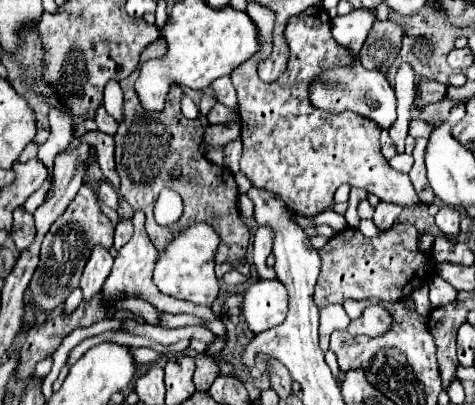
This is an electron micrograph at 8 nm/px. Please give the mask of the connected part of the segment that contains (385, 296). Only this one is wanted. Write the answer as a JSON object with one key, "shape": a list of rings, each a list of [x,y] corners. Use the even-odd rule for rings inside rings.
{"shape":[[[395,222],[391,230],[377,238],[365,238],[355,228],[337,232],[323,248],[323,268],[315,284],[315,304],[319,308],[343,304],[347,298],[377,296],[383,302],[397,302],[409,296],[415,288],[427,282],[435,270],[429,266],[429,256],[419,250],[419,230],[411,224]]]}

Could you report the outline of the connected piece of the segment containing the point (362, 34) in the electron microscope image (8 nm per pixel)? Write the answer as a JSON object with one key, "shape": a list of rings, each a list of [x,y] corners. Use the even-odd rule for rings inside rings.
{"shape":[[[357,8],[345,16],[335,16],[331,32],[339,44],[349,48],[357,56],[373,24],[375,24],[375,8],[373,12],[367,8]]]}

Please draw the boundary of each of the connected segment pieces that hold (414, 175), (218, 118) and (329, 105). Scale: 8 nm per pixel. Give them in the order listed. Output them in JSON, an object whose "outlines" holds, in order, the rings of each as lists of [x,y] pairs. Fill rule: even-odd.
{"outlines":[[[[417,140],[415,144],[415,150],[413,150],[413,158],[415,158],[415,164],[409,172],[409,178],[419,194],[419,198],[425,202],[425,204],[433,204],[435,200],[435,194],[429,186],[429,180],[427,180],[427,168],[425,168],[425,150],[427,150],[427,140]]],[[[215,104],[211,110],[209,110],[209,114],[207,114],[207,120],[209,120],[209,124],[219,124],[219,122],[235,122],[239,116],[237,116],[237,112],[233,110],[233,108],[227,108],[227,106],[223,106],[223,104]]],[[[355,60],[353,68],[333,68],[331,72],[325,72],[319,80],[315,80],[315,84],[311,84],[311,102],[327,112],[343,112],[351,108],[353,112],[375,120],[383,130],[389,130],[397,118],[395,90],[387,82],[385,74],[377,70],[365,70],[359,60]]]]}

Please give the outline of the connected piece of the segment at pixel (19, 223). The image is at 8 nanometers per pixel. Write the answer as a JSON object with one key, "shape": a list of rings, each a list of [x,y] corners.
{"shape":[[[17,208],[17,210],[13,212],[13,240],[15,240],[17,250],[27,248],[27,244],[31,244],[33,236],[35,236],[33,216],[31,216],[27,210]]]}

